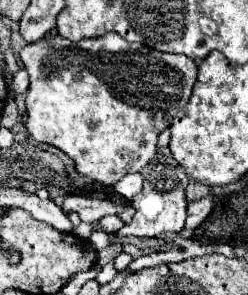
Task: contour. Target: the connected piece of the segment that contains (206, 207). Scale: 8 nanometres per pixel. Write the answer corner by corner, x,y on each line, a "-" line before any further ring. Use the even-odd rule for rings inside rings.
200,198
200,200
194,200
188,204
188,218
186,218
186,230
194,230
198,228
204,218
210,214
212,210
212,198

